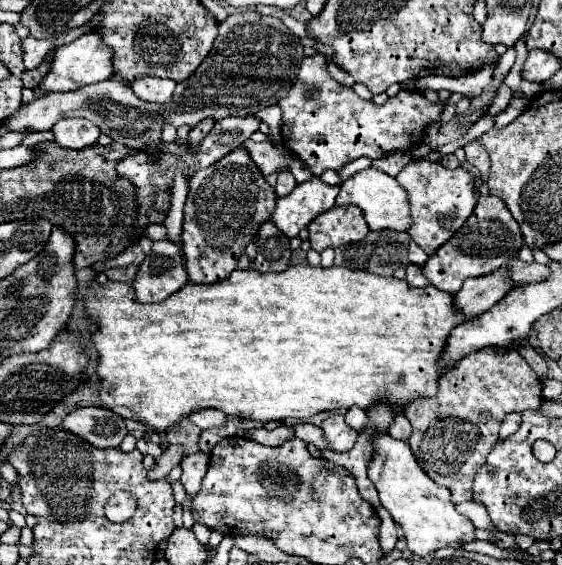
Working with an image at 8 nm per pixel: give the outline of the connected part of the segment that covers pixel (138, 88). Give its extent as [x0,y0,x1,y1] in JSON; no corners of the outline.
[132,77,176,103]

